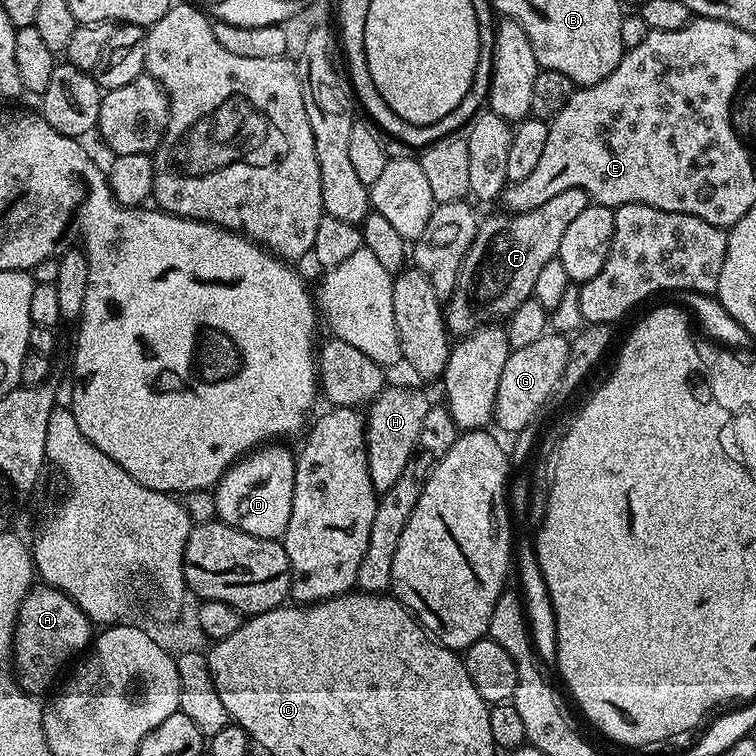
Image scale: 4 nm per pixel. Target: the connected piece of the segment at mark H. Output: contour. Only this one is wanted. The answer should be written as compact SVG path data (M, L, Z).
M385 387L384 391L367 405L366 423L364 433L366 434L366 458L370 470L370 482L376 487L377 493L384 493L398 482L402 470L406 470L406 462L412 460L412 452L416 449L418 434L422 434L422 421L426 414L434 406L433 401L428 401L428 396L420 388L392 388Z

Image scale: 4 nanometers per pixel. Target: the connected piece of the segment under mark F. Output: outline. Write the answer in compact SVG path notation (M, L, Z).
M575 188L562 190L562 194L550 198L550 202L538 206L538 210L488 216L485 220L483 217L474 242L470 242L470 250L464 256L456 288L446 304L449 333L456 338L469 336L484 324L507 321L522 302L533 299L534 282L542 266L557 259L562 234L566 234L570 222L574 222L589 203L588 193Z

